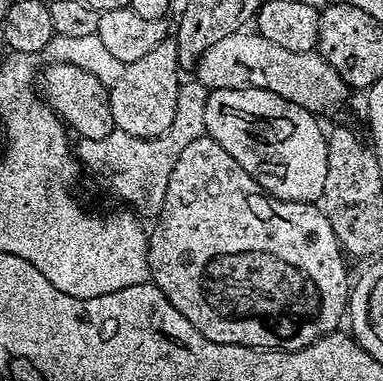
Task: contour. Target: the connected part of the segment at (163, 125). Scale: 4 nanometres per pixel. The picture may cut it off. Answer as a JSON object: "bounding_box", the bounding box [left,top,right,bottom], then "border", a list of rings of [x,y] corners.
{"bounding_box":[108,37,181,140],"border":[[[165,37],[146,55],[127,64],[118,81],[108,87],[108,104],[112,114],[112,126],[125,130],[134,137],[148,140],[158,138],[170,129],[178,100],[181,78],[178,77],[178,49],[175,38]]]}

